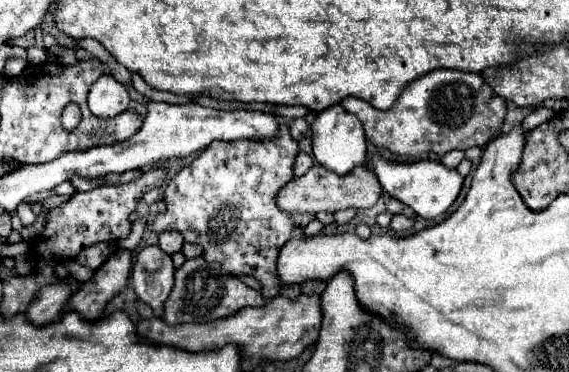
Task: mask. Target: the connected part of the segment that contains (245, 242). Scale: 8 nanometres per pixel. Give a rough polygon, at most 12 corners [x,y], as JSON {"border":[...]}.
{"border":[[213,141],[163,193],[225,273],[279,293],[277,257],[313,213],[281,213],[299,145]]}

